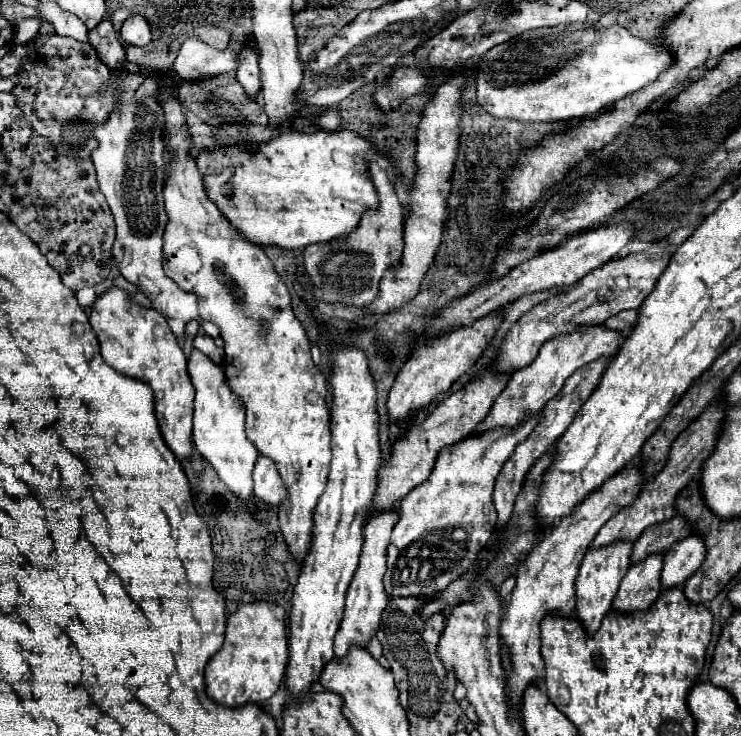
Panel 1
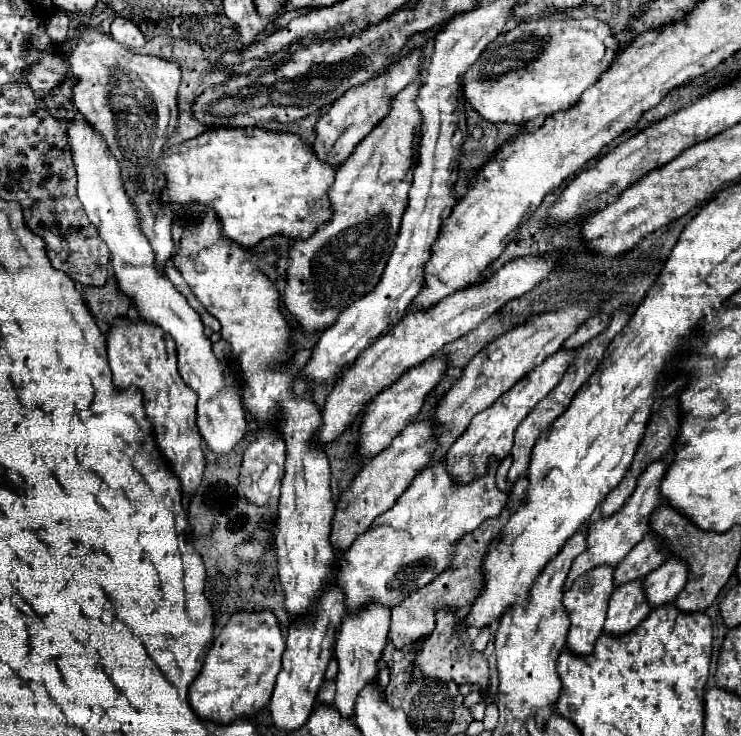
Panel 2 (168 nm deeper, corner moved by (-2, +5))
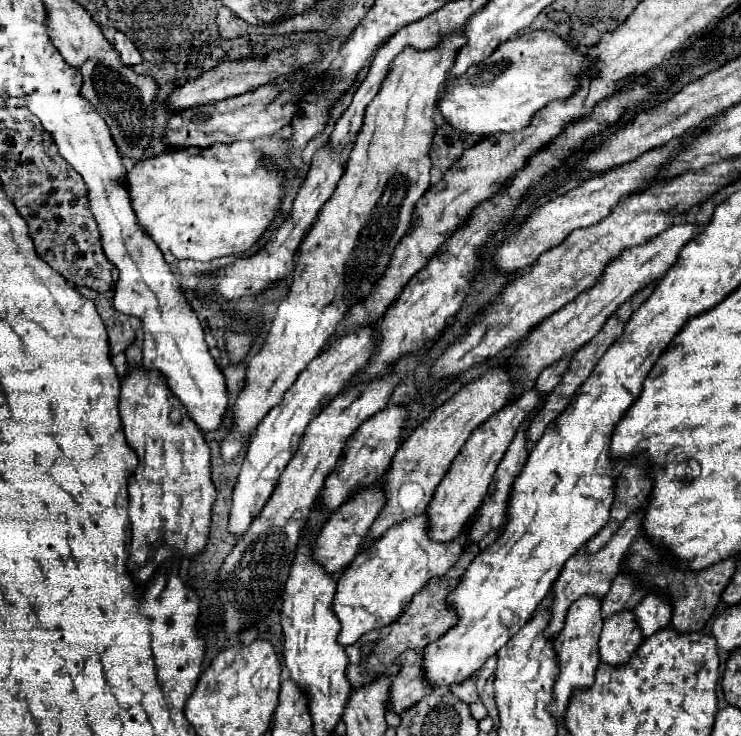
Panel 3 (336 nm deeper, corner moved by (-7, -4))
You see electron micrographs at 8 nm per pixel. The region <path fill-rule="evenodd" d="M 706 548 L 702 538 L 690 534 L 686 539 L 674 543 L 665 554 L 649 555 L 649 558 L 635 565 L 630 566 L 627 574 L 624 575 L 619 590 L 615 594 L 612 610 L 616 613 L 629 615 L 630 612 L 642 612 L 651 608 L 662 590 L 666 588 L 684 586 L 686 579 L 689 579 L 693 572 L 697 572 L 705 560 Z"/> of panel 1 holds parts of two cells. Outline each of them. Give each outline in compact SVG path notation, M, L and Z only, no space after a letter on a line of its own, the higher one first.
M690 534L686 539L674 543L674 545L663 554L661 569L661 587L666 588L684 586L693 572L697 572L705 560L706 548L702 538Z
M663 554L649 555L649 558L630 566L615 594L612 610L629 615L651 608L662 593L661 569Z

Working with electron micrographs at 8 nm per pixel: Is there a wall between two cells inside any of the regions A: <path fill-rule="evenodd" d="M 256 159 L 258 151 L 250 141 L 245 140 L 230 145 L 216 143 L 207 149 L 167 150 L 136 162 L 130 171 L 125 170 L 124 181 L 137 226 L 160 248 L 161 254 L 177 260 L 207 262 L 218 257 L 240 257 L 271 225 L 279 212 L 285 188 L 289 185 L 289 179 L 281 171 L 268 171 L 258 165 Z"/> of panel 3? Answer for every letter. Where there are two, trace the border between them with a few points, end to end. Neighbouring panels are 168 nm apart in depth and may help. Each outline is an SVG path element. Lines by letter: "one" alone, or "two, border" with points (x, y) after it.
A: one

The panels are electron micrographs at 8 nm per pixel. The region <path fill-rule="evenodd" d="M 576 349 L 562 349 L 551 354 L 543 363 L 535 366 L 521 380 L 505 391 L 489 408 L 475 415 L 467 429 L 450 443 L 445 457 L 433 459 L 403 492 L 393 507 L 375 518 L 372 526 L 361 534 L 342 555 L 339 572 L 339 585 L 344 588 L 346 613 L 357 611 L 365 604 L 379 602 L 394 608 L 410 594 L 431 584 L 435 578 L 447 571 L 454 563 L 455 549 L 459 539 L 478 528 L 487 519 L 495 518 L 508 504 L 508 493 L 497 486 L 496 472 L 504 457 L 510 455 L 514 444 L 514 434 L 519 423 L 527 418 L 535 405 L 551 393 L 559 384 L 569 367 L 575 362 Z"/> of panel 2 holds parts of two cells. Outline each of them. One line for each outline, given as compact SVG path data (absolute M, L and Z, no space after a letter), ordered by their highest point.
M562 349L551 354L543 363L535 366L502 396L499 396L489 408L475 415L459 438L450 443L449 450L445 454L451 476L459 483L469 482L486 473L490 457L504 459L510 455L514 444L514 434L519 423L527 418L531 410L535 409L535 405L538 405L547 394L551 393L551 390L554 390L569 367L574 364L575 357L576 349Z
M446 457L433 459L430 465L419 471L393 507L375 518L372 526L345 549L337 578L339 585L344 588L346 613L357 611L371 602L379 602L393 609L404 598L431 584L439 574L447 571L454 563L459 539L478 528L485 520L495 518L508 504L508 493L501 491L496 481L501 462L500 458L490 457L486 473L465 483L459 483L451 476Z

